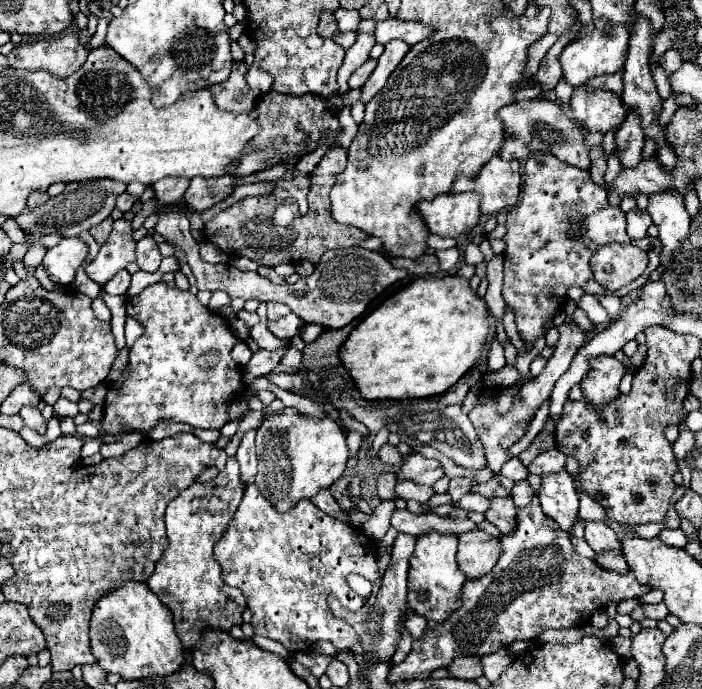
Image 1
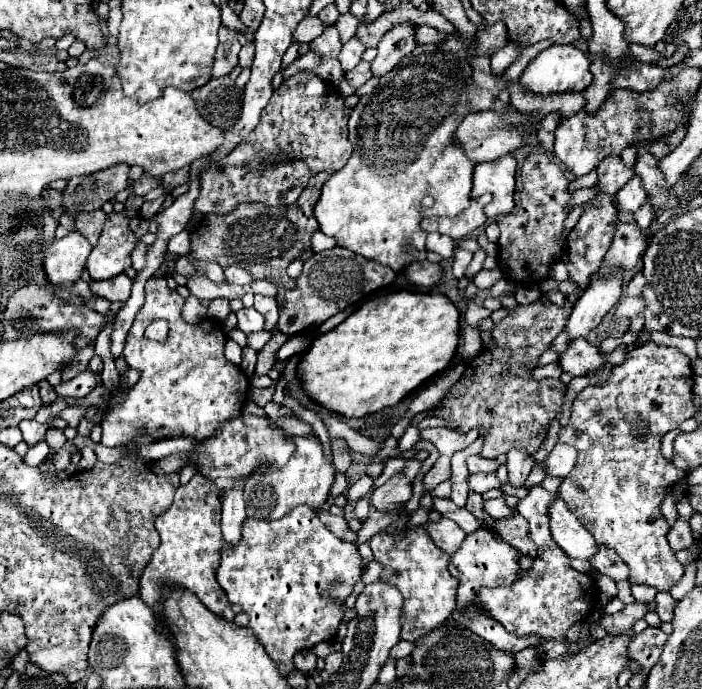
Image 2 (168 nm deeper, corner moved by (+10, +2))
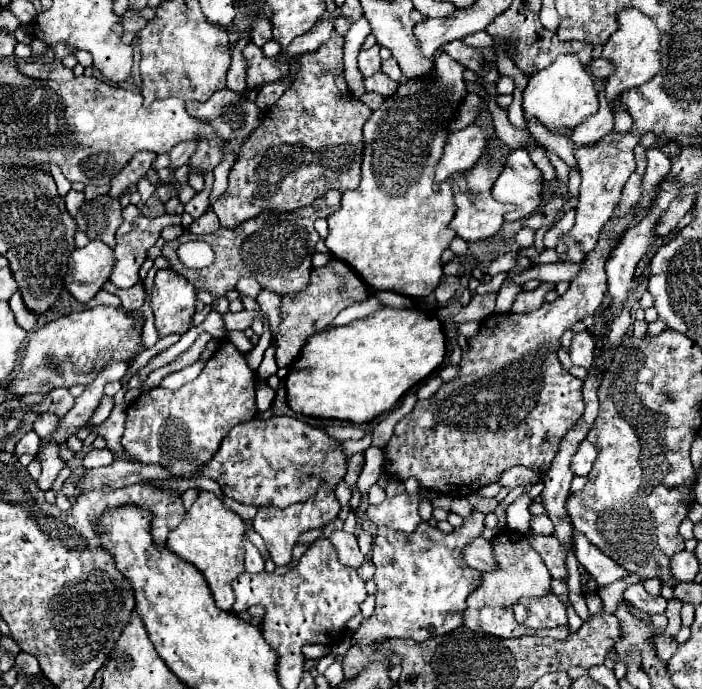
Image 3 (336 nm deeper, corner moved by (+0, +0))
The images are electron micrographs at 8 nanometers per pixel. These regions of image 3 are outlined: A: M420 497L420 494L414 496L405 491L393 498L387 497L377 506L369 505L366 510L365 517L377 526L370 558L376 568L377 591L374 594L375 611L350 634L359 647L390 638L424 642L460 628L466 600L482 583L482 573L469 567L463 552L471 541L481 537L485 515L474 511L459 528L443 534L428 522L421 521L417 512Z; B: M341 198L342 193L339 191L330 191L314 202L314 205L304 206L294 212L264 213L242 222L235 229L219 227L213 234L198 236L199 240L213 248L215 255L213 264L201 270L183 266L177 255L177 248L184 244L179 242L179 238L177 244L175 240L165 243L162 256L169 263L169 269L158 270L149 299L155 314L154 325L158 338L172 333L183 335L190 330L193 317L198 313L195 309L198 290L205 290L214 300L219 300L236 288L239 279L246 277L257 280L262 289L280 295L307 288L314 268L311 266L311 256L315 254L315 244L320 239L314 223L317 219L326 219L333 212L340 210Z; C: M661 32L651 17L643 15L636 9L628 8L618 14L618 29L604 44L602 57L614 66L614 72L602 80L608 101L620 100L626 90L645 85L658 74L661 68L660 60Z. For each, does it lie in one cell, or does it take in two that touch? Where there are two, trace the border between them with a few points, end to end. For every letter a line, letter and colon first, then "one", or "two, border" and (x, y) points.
A: two, border (421, 521), (410, 532), (398, 531), (385, 526), (377, 527)
B: two, border (169, 269), (182, 275), (197, 290)
C: one

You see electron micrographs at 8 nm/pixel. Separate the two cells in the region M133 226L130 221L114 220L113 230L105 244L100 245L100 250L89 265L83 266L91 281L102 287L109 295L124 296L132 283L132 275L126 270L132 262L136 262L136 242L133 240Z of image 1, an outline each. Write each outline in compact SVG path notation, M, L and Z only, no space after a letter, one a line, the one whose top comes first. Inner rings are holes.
M114 220L113 230L105 244L89 265L83 266L91 281L99 287L107 284L115 273L126 269L129 264L136 262L136 242L133 240L133 226L130 221Z
M126 269L115 273L115 276L111 280L107 281L107 284L102 286L103 290L109 295L113 296L124 296L127 293L132 283L132 275Z

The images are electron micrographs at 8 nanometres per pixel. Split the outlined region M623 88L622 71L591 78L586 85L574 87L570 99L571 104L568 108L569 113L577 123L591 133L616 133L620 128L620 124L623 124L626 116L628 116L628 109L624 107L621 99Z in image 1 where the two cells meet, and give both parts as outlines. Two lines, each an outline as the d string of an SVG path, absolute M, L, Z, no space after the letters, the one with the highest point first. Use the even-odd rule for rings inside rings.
M622 71L615 72L615 74L601 75L591 78L586 87L593 89L608 90L616 94L616 96L622 96L623 93L623 78Z
M577 86L570 101L569 113L591 133L616 133L628 116L621 96L608 90Z

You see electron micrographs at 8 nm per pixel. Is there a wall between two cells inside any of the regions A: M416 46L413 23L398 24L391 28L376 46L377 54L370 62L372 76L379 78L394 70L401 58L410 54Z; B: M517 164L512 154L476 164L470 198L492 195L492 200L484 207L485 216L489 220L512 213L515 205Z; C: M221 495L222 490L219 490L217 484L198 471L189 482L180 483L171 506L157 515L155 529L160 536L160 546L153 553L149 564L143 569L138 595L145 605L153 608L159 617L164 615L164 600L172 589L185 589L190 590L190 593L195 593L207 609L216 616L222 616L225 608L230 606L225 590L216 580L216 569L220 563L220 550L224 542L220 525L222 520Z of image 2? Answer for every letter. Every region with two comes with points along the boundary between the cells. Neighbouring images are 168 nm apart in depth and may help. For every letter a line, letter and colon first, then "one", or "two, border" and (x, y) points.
A: one
B: one
C: one

